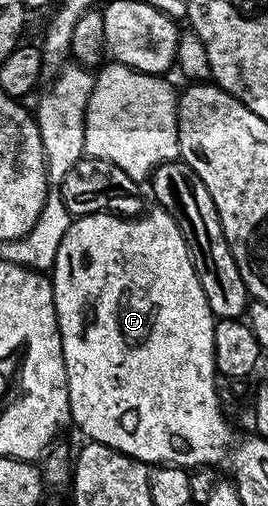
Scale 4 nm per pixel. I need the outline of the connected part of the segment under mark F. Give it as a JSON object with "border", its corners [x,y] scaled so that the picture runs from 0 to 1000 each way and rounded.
{"border":[[[593,405],[571,411],[571,417],[545,419],[526,433],[459,433],[455,427],[410,425],[414,421],[272,431],[261,453],[246,453],[246,468],[231,468],[231,484],[216,484],[216,508],[194,526],[187,549],[254,747],[254,818],[265,834],[287,836],[302,856],[328,860],[313,864],[347,875],[377,875],[556,919],[761,927],[780,921],[772,915],[828,913],[866,883],[866,844],[851,838],[832,808],[821,806],[821,781],[806,775],[813,755],[799,713],[806,630],[769,595],[769,579],[739,555],[739,540],[716,522],[716,502],[701,498],[701,486],[679,468],[679,453],[664,453],[631,417],[616,417]]]}

